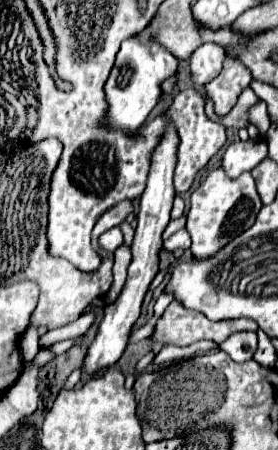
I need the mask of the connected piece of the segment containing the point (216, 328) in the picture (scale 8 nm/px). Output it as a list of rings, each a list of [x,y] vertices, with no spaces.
[[[176,299],[166,307],[166,311],[158,317],[156,327],[152,331],[152,335],[148,337],[148,343],[160,343],[160,345],[176,345],[176,347],[188,347],[200,339],[212,339],[216,343],[222,343],[224,339],[228,339],[228,335],[236,333],[236,331],[258,331],[258,325],[250,319],[226,319],[226,321],[210,321],[206,319],[206,315],[202,315],[200,311],[190,311],[186,307],[182,307],[182,303],[178,303]]]

